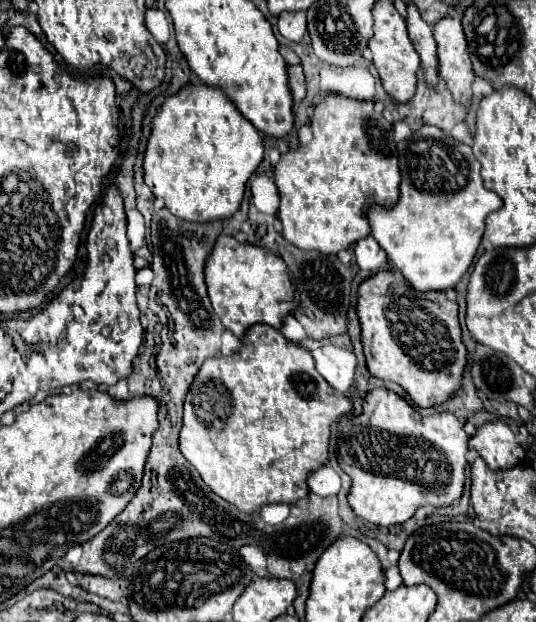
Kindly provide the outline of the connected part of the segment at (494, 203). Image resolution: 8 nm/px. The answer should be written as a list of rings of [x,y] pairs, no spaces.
[[[422,126],[408,140],[400,142],[398,156],[402,172],[400,200],[392,208],[372,206],[368,210],[372,236],[388,254],[392,266],[402,272],[402,276],[416,292],[430,292],[430,290],[442,292],[454,288],[462,280],[462,276],[466,274],[476,256],[476,250],[486,230],[484,218],[490,212],[496,212],[502,206],[502,200],[500,196],[488,192],[482,186],[480,162],[474,158],[472,148],[454,140],[450,134],[446,134],[436,126]]]

